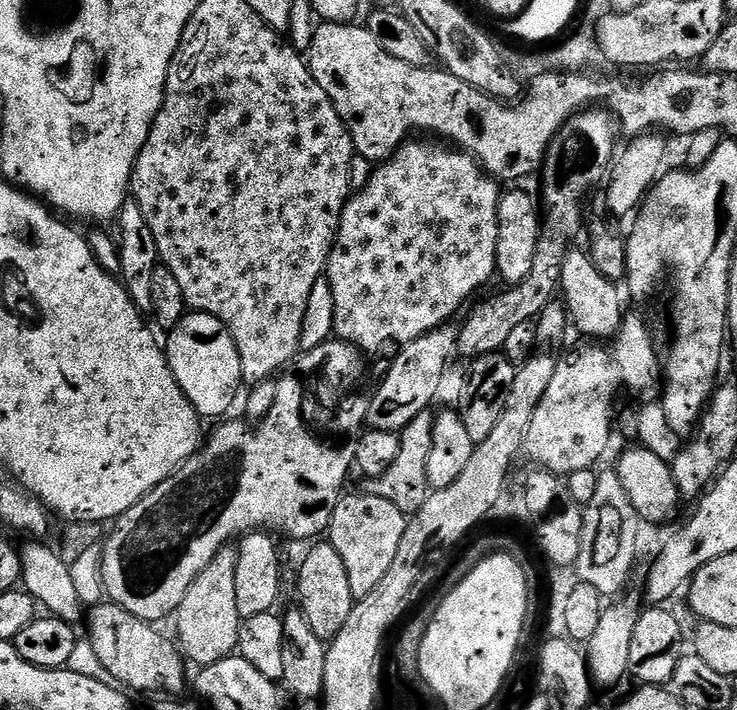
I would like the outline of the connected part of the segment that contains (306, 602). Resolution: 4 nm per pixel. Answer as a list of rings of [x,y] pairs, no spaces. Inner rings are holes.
[[[330,542],[313,543],[304,561],[300,564],[300,577],[296,580],[296,592],[300,595],[298,607],[304,613],[306,622],[310,622],[310,630],[318,639],[330,642],[346,626],[346,618],[350,618],[354,603],[350,594],[350,578],[346,574],[346,565],[342,563],[342,554],[334,550]]]

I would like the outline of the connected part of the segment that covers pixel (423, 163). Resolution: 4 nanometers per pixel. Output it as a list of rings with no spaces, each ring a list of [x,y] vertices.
[[[412,138],[400,145],[393,156],[388,157],[371,173],[364,188],[357,191],[345,203],[340,215],[340,225],[336,227],[336,239],[331,252],[328,253],[326,279],[334,296],[335,335],[339,339],[355,344],[361,352],[369,357],[379,352],[391,353],[397,346],[408,344],[414,338],[425,336],[438,327],[447,325],[448,319],[487,282],[496,276],[495,242],[498,240],[498,208],[502,188],[493,177],[489,176],[471,156],[452,146],[427,144],[427,139]]]

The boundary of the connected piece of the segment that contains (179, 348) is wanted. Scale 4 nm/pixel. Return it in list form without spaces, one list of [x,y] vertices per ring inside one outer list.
[[[189,311],[167,336],[168,369],[184,391],[185,398],[195,406],[201,417],[223,417],[223,412],[231,406],[236,391],[242,385],[242,362],[230,330],[226,330],[224,323],[210,314]]]

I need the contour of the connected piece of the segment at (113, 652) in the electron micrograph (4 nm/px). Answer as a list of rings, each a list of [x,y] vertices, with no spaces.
[[[103,602],[104,604],[96,604],[86,616],[88,622],[88,633],[86,639],[92,644],[94,653],[98,654],[98,659],[102,664],[107,665],[109,671],[112,672],[114,678],[121,685],[129,684],[136,692],[144,692],[148,688],[148,680],[157,680],[162,687],[165,688],[165,693],[178,694],[184,688],[184,667],[186,661],[177,645],[171,639],[168,640],[159,632],[159,627],[153,626],[149,621],[138,618],[134,614],[130,614],[120,604],[111,602]]]

